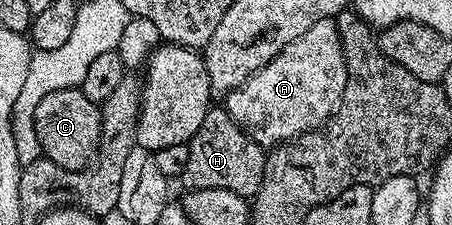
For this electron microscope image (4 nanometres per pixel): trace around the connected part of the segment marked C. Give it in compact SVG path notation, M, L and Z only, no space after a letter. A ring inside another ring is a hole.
M77 87L60 89L44 97L36 107L34 127L43 156L66 171L83 171L89 167L102 142L102 112L99 104L88 101L88 97L84 97Z

